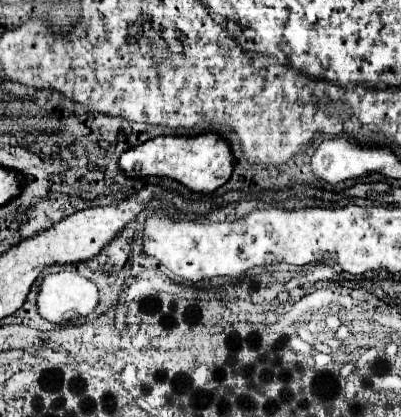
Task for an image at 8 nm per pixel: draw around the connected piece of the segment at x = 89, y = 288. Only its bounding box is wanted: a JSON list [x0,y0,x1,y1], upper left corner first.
[39,271,99,323]

